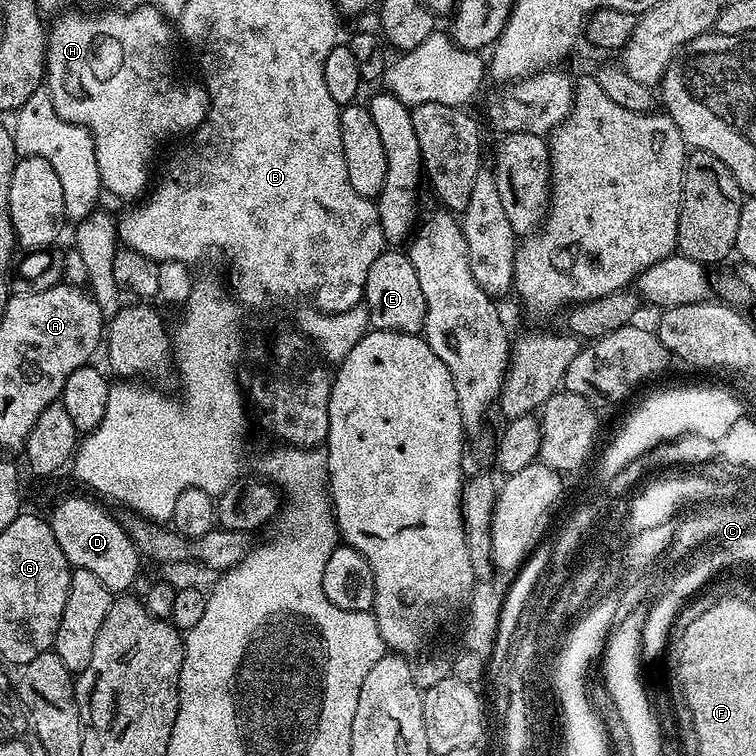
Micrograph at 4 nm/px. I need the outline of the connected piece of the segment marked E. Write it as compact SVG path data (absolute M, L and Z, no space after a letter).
M386 250L374 258L370 274L366 274L363 307L368 309L368 323L381 332L401 332L411 336L423 333L426 322L426 297L418 283L414 262L410 262L407 251Z

